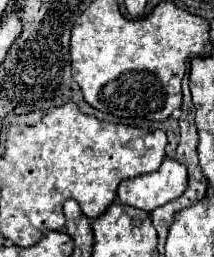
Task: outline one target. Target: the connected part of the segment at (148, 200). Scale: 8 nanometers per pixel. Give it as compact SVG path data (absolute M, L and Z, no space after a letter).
M166 158L158 170L122 180L118 186L118 202L152 212L158 206L178 198L186 190L186 184L188 174L184 164Z

